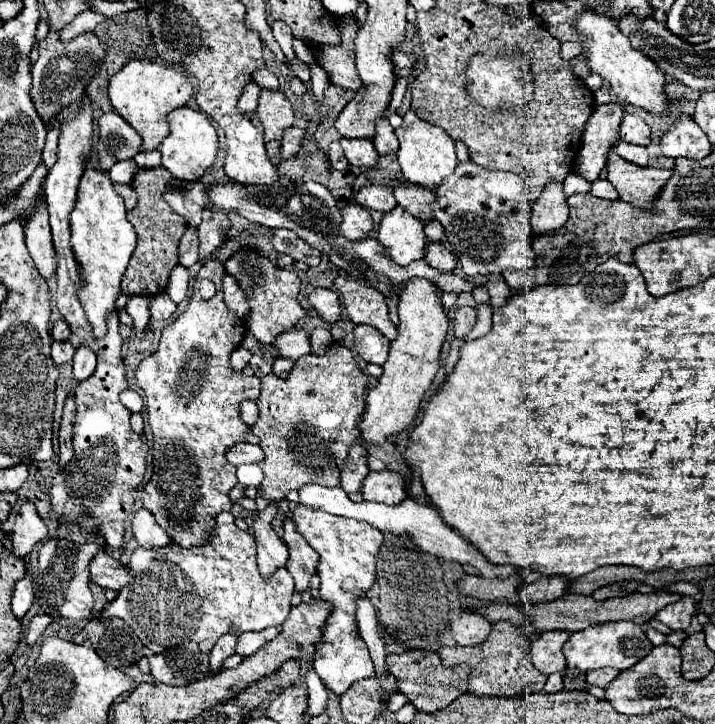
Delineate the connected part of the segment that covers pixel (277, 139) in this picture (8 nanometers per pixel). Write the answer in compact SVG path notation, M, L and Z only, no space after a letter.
M261 90L259 96L259 108L257 116L261 124L265 126L265 148L269 158L277 158L281 152L281 140L283 130L293 126L295 112L291 102L285 98L283 92L273 90Z

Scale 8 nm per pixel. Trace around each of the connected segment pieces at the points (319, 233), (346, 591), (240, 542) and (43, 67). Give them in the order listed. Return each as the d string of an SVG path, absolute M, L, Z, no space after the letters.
M171 178L169 184L165 186L163 192L163 200L171 206L173 212L177 212L179 216L183 216L187 220L189 226L197 228L201 224L201 212L205 208L211 210L223 210L223 212L237 212L239 216L247 218L249 222L257 222L269 228L287 228L293 230L299 238L303 238L305 242L309 242L313 248L317 248L321 254L329 256L329 260L343 268L349 276L353 278L365 278L371 286L375 286L379 292L389 294L391 290L395 294L399 294L399 286L411 278L429 278L431 282L435 282L435 286L441 292L471 292L475 288L473 282L457 276L457 274L445 274L445 272L437 272L433 270L425 260L417 260L411 262L409 266L397 266L389 254L385 254L385 250L381 250L379 242L373 238L365 238L365 240L347 240L345 236L341 236L339 232L339 224L341 224L341 210L337 208L335 198L331 196L331 192L319 184L319 182L275 182L271 186L243 186L237 182L213 182L209 186L205 186L203 182L195 180L195 182L185 182L185 180L177 180Z
M297 504L293 510L293 522L297 532L319 552L321 560L317 566L317 574L321 578L319 598L329 600L333 604L333 614L323 630L323 640L317 644L317 656L313 662L315 672L319 674L321 682L341 696L355 680L369 678L375 674L373 660L369 656L367 644L357 638L357 622L355 622L355 604L353 598L367 592L367 588L375 582L377 576L377 552L385 540L383 534L357 520L349 520L343 516L333 516L323 510Z
M223 512L223 514L221 514L221 530L215 528L215 530L209 534L209 538L207 538L207 542L205 542L203 546L181 548L181 546L171 544L171 546L161 546L161 548L137 548L137 550L131 554L131 558L129 558L129 574L131 574L129 584L119 590L117 598L115 598L113 602L109 602L109 606L101 612L101 616L103 616L103 618L119 616L119 618L123 618L125 622L129 622L129 626L133 626L135 634L141 638L141 642L143 642L151 652L169 650L183 644L185 640L193 640L193 642L199 644L201 652L209 654L209 652L213 650L217 638L219 638L221 634L225 634L231 626L239 626L239 630L243 630L243 632L263 630L263 628L267 628L267 626L281 626L281 624L285 622L289 610L291 610L291 596L293 596L293 592L295 592L295 582L293 582L293 578L291 578L291 574L289 574L287 568L275 570L273 576L269 576L269 578L263 578L263 576L259 574L257 560L255 560L255 538L253 538L249 532L243 532L243 530L239 530L239 528L235 526L235 518L231 516L231 512Z
M49 32L47 38L37 44L37 48L39 48L39 60L31 68L31 76L33 76L31 98L43 122L49 122L49 118L55 118L63 106L69 106L71 102L79 100L85 94L91 76L97 72L97 66L103 62L105 50L93 32L81 34L79 38L67 44L59 42L57 32Z

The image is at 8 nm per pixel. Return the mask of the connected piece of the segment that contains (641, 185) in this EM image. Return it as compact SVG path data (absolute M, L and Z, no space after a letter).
M615 146L609 148L607 180L615 186L619 198L633 202L633 206L647 206L653 200L653 194L657 194L657 190L661 190L661 186L667 182L669 174L671 170L633 166L617 156Z

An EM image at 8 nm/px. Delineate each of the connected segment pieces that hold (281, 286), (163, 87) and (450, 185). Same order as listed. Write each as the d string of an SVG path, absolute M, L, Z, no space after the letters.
M243 246L239 252L231 254L231 258L223 266L225 266L225 272L231 274L241 286L241 290L245 292L251 306L251 316L247 326L261 342L271 344L277 334L291 330L307 314L297 300L299 284L301 284L299 276L291 270L279 268L267 256L259 254L255 248Z
M131 60L127 66L123 66L115 76L109 80L109 100L113 108L137 130L137 134L143 138L141 152L155 150L163 142L167 134L165 116L185 106L187 100L193 96L193 86L187 80L187 76L179 70L159 66L149 60Z
M473 160L461 162L455 172L437 186L431 208L435 220L439 220L445 230L451 254L467 276L501 274L509 268L525 270L535 264L529 226L531 204L527 200L527 188L517 174L489 170Z

